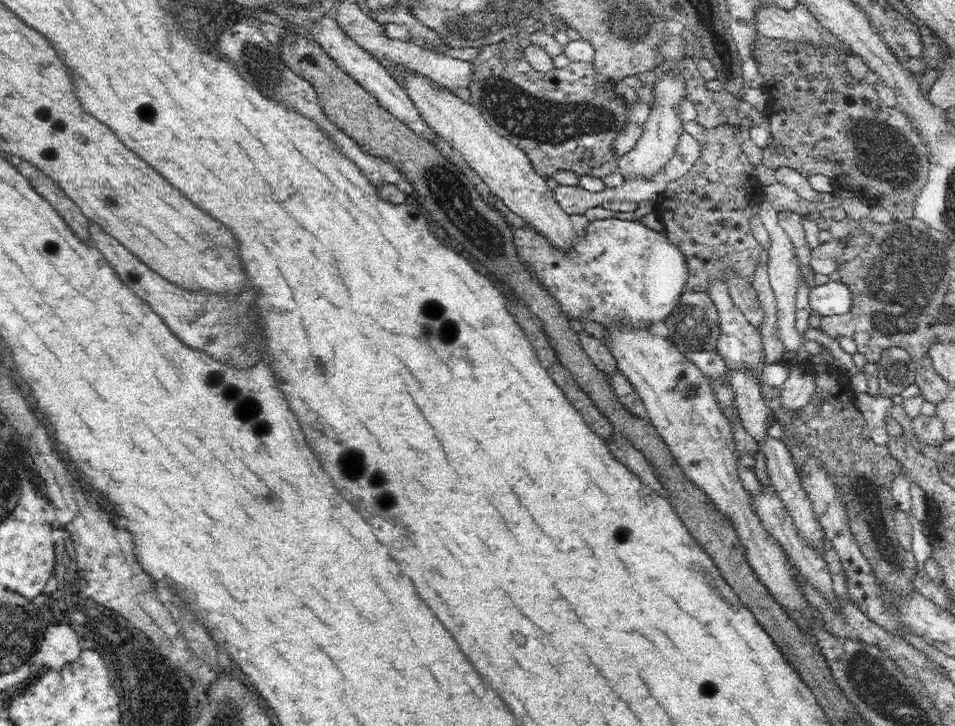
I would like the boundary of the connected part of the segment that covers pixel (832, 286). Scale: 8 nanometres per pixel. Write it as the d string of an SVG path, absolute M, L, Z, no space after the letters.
M831 280L823 286L815 286L809 296L813 313L821 315L844 314L851 307L852 295L841 280Z

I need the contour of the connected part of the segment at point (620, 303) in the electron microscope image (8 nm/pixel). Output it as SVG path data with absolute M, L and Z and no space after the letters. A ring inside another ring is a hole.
M607 218L590 221L584 237L578 239L567 251L552 247L548 237L544 237L528 223L521 228L513 227L513 241L519 260L525 264L533 278L556 299L569 320L587 318L605 328L619 324L648 329L650 322L665 322L687 285L689 268L685 254L668 240L664 232L656 233L640 220Z

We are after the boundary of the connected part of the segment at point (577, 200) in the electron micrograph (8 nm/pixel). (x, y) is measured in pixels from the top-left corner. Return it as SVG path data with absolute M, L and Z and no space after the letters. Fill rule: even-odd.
M559 184L553 190L553 195L562 207L562 210L571 215L583 214L589 208L598 207L602 200L610 200L612 192L604 189L604 192L595 194L594 192L584 190L579 184L576 186Z

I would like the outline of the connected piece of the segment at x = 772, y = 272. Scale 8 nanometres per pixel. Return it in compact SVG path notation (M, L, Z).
M764 198L760 203L759 209L756 214L763 222L765 228L768 231L770 239L770 247L766 250L768 252L767 271L768 278L774 295L776 296L777 306L777 336L779 336L780 342L785 346L787 351L796 351L801 343L802 336L796 330L795 318L796 318L796 294L798 288L798 273L799 263L798 258L795 255L793 242L790 237L785 233L785 230L779 225L778 211L769 203L769 200Z

